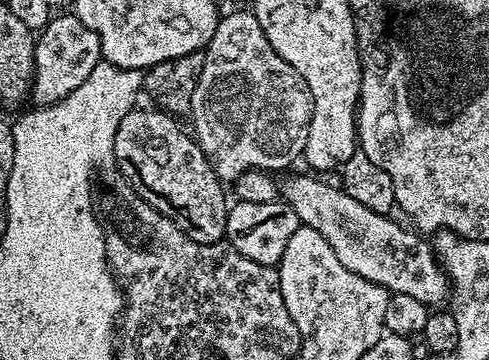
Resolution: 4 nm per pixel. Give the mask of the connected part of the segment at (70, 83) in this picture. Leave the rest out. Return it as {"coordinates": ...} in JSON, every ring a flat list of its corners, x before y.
{"coordinates":[[51,16,46,28,37,34,34,43,34,84,32,101,35,106,54,105,63,101,80,83,92,75,92,71,103,60,102,44,96,35,80,18]]}

